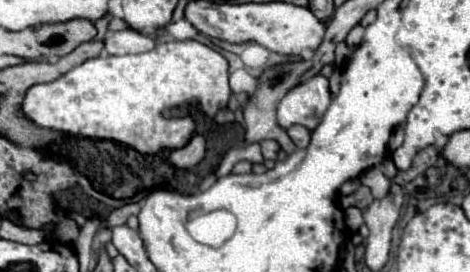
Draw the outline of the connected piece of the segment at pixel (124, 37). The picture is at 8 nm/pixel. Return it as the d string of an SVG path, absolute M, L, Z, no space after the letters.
M122 30L122 32L108 32L106 36L106 52L108 54L140 54L148 52L156 46L152 36L144 36L136 30Z

